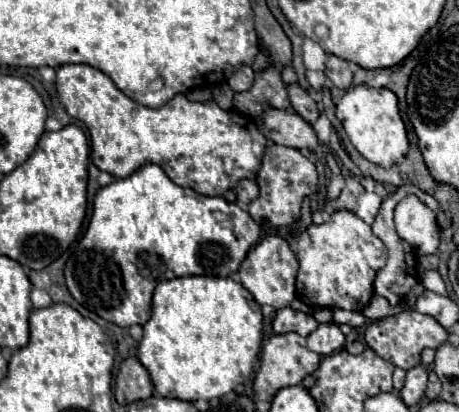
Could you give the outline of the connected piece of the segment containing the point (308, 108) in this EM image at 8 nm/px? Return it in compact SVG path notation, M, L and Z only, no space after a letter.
M295 83L295 85L287 85L287 93L295 113L301 115L307 123L315 123L319 117L319 109L317 109L317 103L307 95L307 91Z

